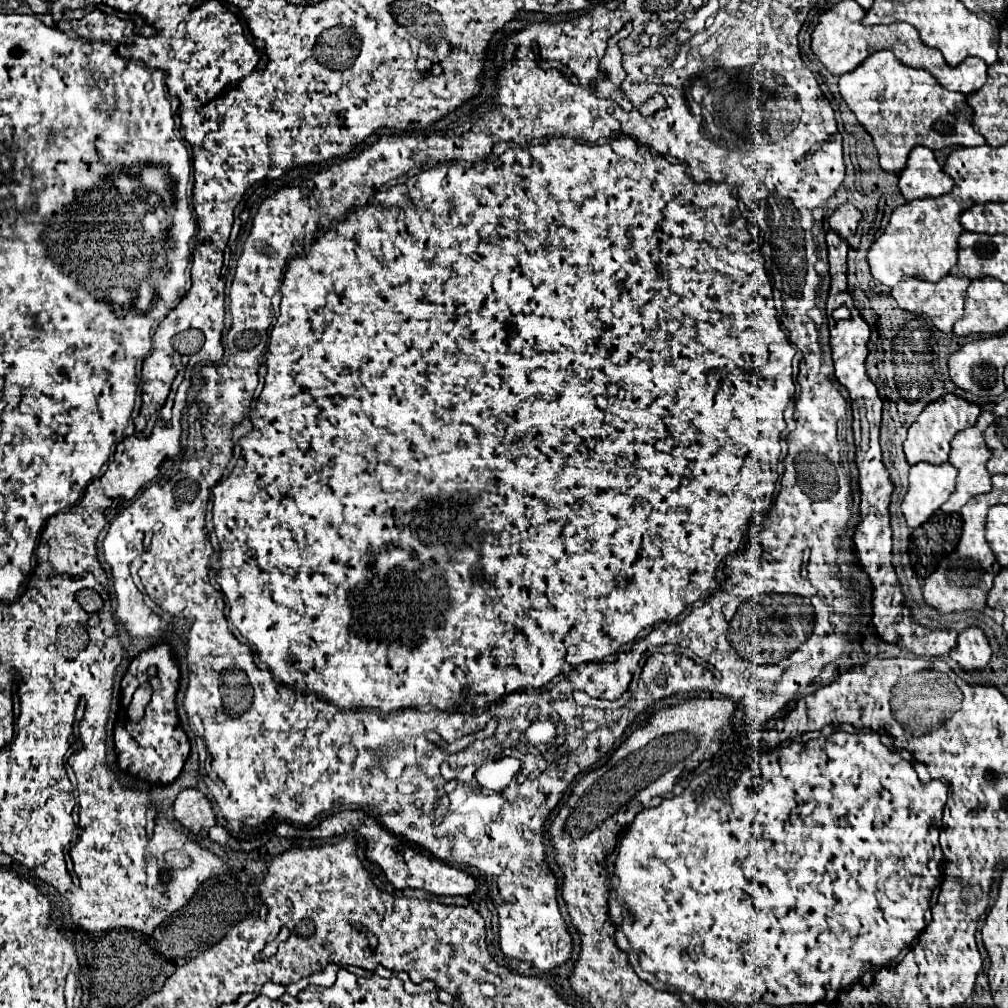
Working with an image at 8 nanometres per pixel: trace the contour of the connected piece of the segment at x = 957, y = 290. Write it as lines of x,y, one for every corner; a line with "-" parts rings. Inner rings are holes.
946,275
936,285
932,285
928,281
920,281
920,279
912,279
912,277
906,279
904,277
904,281
900,281
900,285
896,285
892,289
892,297
896,299
900,309
910,311
910,313
920,315
920,317
928,317
936,325
936,329
940,329
942,333
952,333
954,323
962,317
962,307
964,307
968,285
970,285
968,279
954,277
954,275

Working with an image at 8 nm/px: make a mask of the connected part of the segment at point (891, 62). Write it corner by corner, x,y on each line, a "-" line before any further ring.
888,49
876,51
852,73
842,75
838,85
842,101
856,115
858,123
872,135
880,167
888,173
900,173
906,167
908,153
916,145
940,151
946,147
956,149
986,143
968,121
972,109
968,109
962,93
952,93
942,85
936,85
936,79
926,69
904,65

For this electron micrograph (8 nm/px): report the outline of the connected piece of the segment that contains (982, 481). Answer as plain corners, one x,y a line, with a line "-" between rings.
982,411
980,421
976,425
964,429
964,433
958,433
952,439
952,449
950,449
948,463
958,469
958,483
956,483
956,491
952,493
952,497
940,507
944,513
958,513
972,497
976,497
980,493
988,493
988,489
990,489
990,473
986,471
986,461
990,459
990,451
988,451
988,447
984,443
984,431
994,421
996,421
996,417
992,413

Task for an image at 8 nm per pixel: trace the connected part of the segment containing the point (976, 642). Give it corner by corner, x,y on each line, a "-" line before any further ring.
968,627
964,633
958,635
958,647
952,649
950,657
960,665
962,671
974,673
986,669
992,651
984,633
978,627

